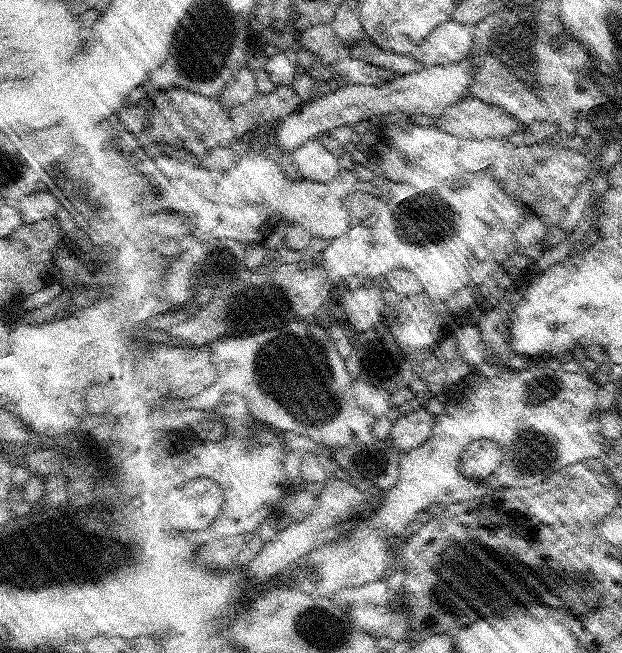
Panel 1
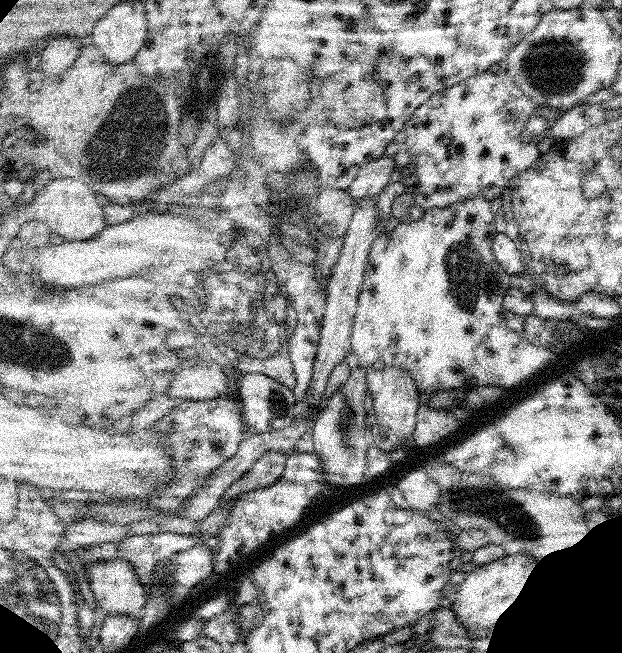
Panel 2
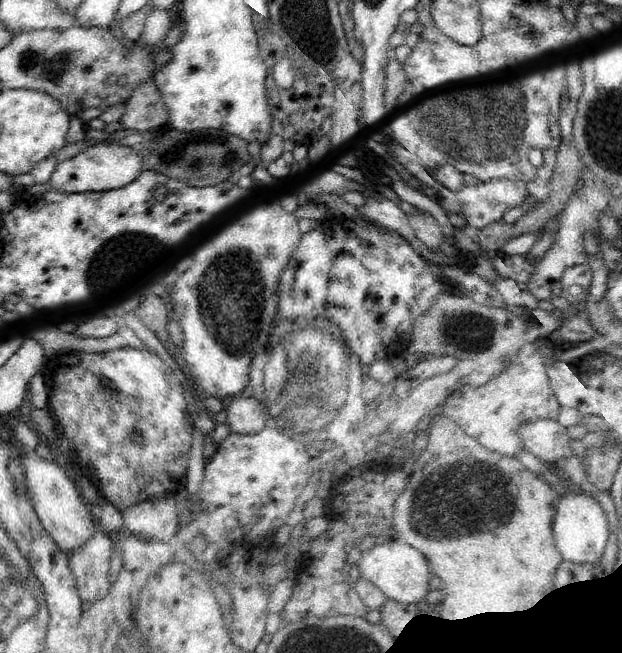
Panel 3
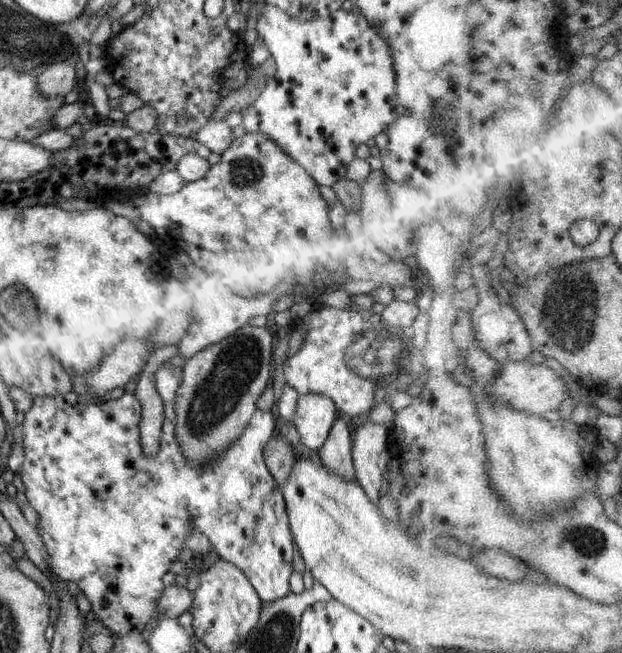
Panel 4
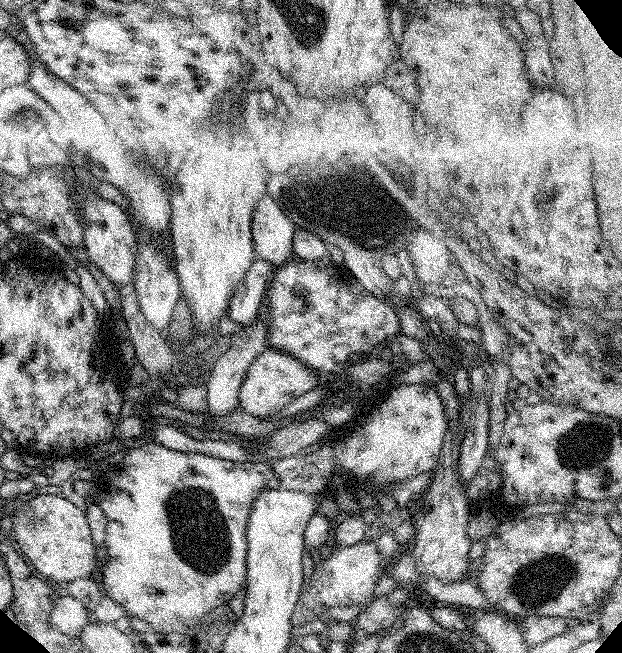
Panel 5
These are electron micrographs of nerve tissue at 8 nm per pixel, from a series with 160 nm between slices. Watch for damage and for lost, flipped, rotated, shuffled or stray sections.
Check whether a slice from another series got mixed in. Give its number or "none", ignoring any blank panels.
1

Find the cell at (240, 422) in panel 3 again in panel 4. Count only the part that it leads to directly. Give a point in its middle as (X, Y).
(367, 451)

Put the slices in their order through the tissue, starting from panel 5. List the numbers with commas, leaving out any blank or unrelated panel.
5, 4, 2, 3

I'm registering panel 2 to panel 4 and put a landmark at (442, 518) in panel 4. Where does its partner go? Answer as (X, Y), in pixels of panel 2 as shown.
(66, 383)

